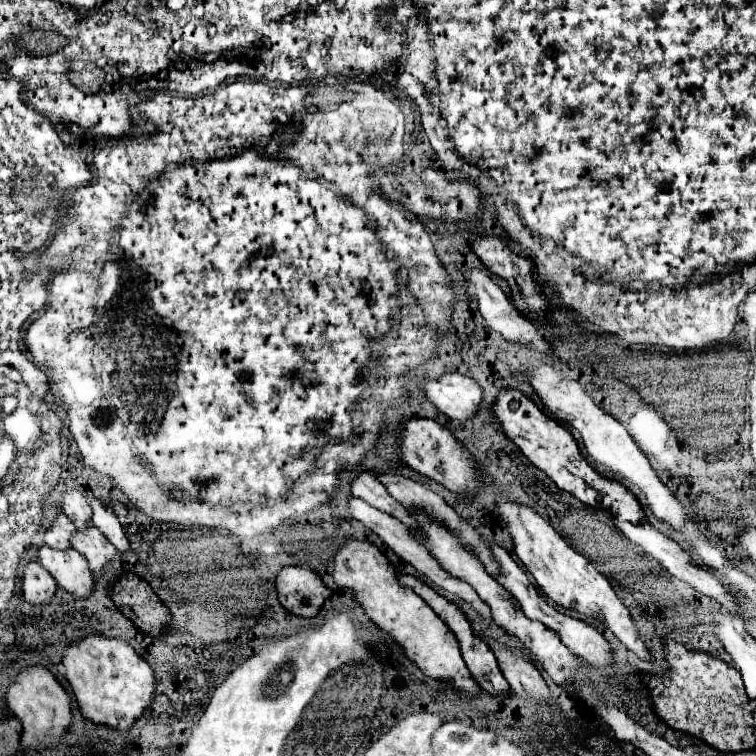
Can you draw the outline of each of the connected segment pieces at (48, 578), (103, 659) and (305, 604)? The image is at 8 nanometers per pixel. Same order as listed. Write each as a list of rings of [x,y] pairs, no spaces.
[[[36,560],[24,564],[22,570],[22,594],[32,604],[50,602],[56,590],[56,580]]]
[[[88,634],[66,644],[62,654],[66,680],[78,700],[84,718],[96,724],[108,724],[118,730],[128,730],[132,722],[150,706],[154,696],[154,672],[136,654],[136,650],[120,640],[102,634]]]
[[[282,566],[274,584],[280,604],[288,612],[304,618],[316,616],[324,600],[332,594],[316,572],[300,566]]]

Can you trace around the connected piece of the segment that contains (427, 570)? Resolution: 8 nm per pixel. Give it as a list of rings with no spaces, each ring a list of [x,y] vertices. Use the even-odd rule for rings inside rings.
[[[348,496],[348,510],[350,510],[350,514],[352,514],[354,520],[362,522],[366,528],[370,528],[374,534],[378,534],[378,536],[382,538],[382,542],[384,542],[388,548],[394,550],[394,554],[398,554],[406,564],[412,564],[424,578],[428,578],[428,580],[430,580],[432,584],[436,584],[438,588],[442,588],[442,590],[446,590],[446,592],[452,592],[452,594],[456,594],[458,598],[466,600],[474,610],[478,610],[478,612],[482,614],[484,620],[488,620],[488,622],[492,620],[490,614],[488,614],[488,608],[484,608],[484,602],[476,596],[476,592],[472,592],[472,588],[470,588],[466,582],[456,580],[454,576],[450,576],[448,572],[444,572],[444,570],[438,566],[438,562],[428,554],[428,550],[414,540],[414,536],[408,532],[408,528],[404,528],[404,524],[402,524],[400,520],[396,520],[394,516],[388,516],[386,512],[380,512],[380,510],[376,510],[376,508],[372,508],[370,504],[366,504],[364,500],[360,500],[360,498],[356,498],[356,496]]]

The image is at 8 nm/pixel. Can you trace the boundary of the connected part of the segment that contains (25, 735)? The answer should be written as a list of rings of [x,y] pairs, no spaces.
[[[26,666],[12,678],[12,684],[6,692],[8,708],[22,720],[22,736],[20,742],[24,748],[34,748],[40,744],[48,744],[54,736],[60,736],[70,726],[70,696],[56,682],[56,678],[44,666]]]

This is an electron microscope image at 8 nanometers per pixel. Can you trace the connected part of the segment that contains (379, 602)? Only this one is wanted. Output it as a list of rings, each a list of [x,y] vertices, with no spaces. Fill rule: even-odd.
[[[348,538],[334,556],[332,576],[340,588],[350,588],[356,592],[358,602],[366,610],[366,616],[378,628],[388,632],[406,650],[408,658],[414,660],[428,676],[438,680],[452,680],[452,684],[466,694],[478,692],[478,686],[462,660],[458,642],[448,626],[432,612],[432,608],[428,608],[428,604],[424,604],[424,600],[420,600],[420,596],[400,588],[396,580],[396,568],[370,540]]]

